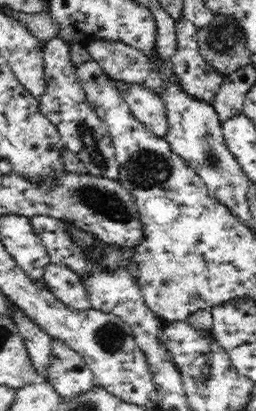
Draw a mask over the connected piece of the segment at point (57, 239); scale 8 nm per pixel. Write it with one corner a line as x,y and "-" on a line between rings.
38,215
30,219
30,224
37,237
44,242
45,247
49,250
53,264
66,264
80,275
81,272
85,272
88,267
86,266
86,256
83,256
78,247
73,245
61,219

